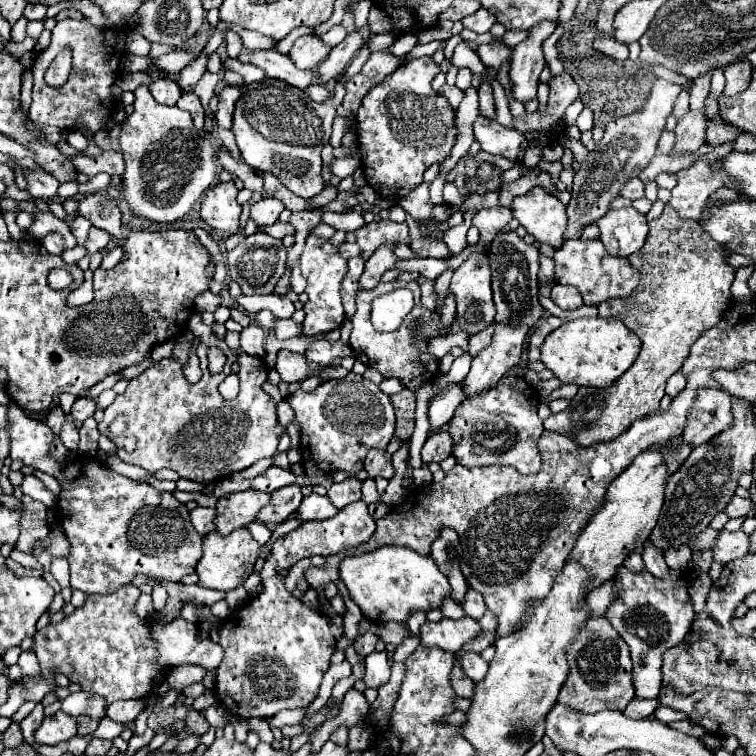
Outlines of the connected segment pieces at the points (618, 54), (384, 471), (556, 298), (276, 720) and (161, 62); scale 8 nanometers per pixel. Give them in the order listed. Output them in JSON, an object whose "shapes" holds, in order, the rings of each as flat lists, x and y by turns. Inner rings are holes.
{"shapes":[[[598,37,596,41,594,41,594,49,598,49,598,51,602,51,602,53,606,53,608,57,614,57,614,59,620,59,620,61,624,61,624,59,628,59,628,45,624,45,624,43,620,43,620,41,616,41,614,37]],[[370,449,368,451,364,469,366,469,366,473,368,473,370,479,376,479,376,477,390,479,394,475,392,463,390,463,390,455,386,451,378,451,378,449]],[[556,283,554,287,552,287,552,301,560,307,560,309,578,309,578,307,582,307,584,303,582,303,582,297,580,297,580,293,578,293,578,289,576,287,568,287,568,285,560,285,560,283]],[[298,709,298,711,280,711,276,717,272,717,268,723,272,727,282,727,282,725,298,725,298,721,304,717,306,709]],[[168,53,168,55,160,55,158,59,152,59,152,63,156,63,158,67,164,67,168,73,178,73,194,59,196,55,188,55,188,53]]]}

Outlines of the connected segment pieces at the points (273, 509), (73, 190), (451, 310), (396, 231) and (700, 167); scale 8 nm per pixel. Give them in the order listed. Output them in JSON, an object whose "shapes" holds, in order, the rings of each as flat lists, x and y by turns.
{"shapes":[[[288,485,284,489,278,489,272,493,272,503,268,503,258,513,258,521,280,525,298,509,300,501,302,501,302,487,300,485]],[[68,181,68,183,62,183,60,189,58,189,58,195,60,199,72,199,78,195,78,181]],[[448,295,444,299,444,305,442,305,442,321,444,321,444,327,452,327,454,315,456,315,456,305,452,301,452,295]],[[372,221,356,231,356,241,360,247,360,257,368,259,380,245,391,241,389,237,395,237,395,242,408,236,406,222,392,223,392,221]],[[733,141,716,147,712,152,704,155,698,163,690,165,688,169,678,171,678,185,672,189,672,205,680,217,684,219,700,219,706,201,718,187,726,187,724,179,710,169,710,165,731,152]]]}

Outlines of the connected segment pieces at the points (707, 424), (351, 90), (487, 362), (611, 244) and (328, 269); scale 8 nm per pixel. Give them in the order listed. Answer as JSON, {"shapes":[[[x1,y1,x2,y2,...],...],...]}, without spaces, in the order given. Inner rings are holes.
{"shapes":[[[700,391,700,397,696,397,696,409,692,409,692,421,688,421,688,429,682,435,692,449,706,445,716,435,732,427,734,417,730,399,732,397,726,391]],[[390,49,370,53,370,59,364,63,362,71,348,81,348,89,346,89,348,93,342,101,342,105,338,107,338,115,346,117,346,119,354,119,364,93,368,93,368,89,372,89,372,85,380,83,384,77,394,73,402,65,402,61,404,61,404,57,394,57,390,53]],[[496,325,492,343,472,359,472,369,462,381,468,399,478,397,484,389,492,389,520,361,526,333,528,329]],[[634,207,608,211,596,221,600,229,600,241,610,255,630,257,636,253,648,235,646,215,638,213]],[[310,233,306,237,306,245,302,251,300,269,302,269,302,277,306,279,306,295,308,295,308,301,304,303,304,313,306,313,306,319,302,323,304,335,328,333,332,329,338,329,344,321,340,285,348,271,346,259,340,257,338,247,332,245,328,239,322,239,322,237,316,237,314,233]]]}

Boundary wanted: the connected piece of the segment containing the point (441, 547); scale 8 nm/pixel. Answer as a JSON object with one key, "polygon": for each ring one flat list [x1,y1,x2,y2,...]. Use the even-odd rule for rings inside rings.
{"polygon":[[450,527,440,529,438,537,430,545,430,555,442,569,442,573,448,577,452,587,452,599,460,603,460,597,464,597,464,589,468,589,468,583,464,581,464,575,460,571,462,543,458,533]]}

